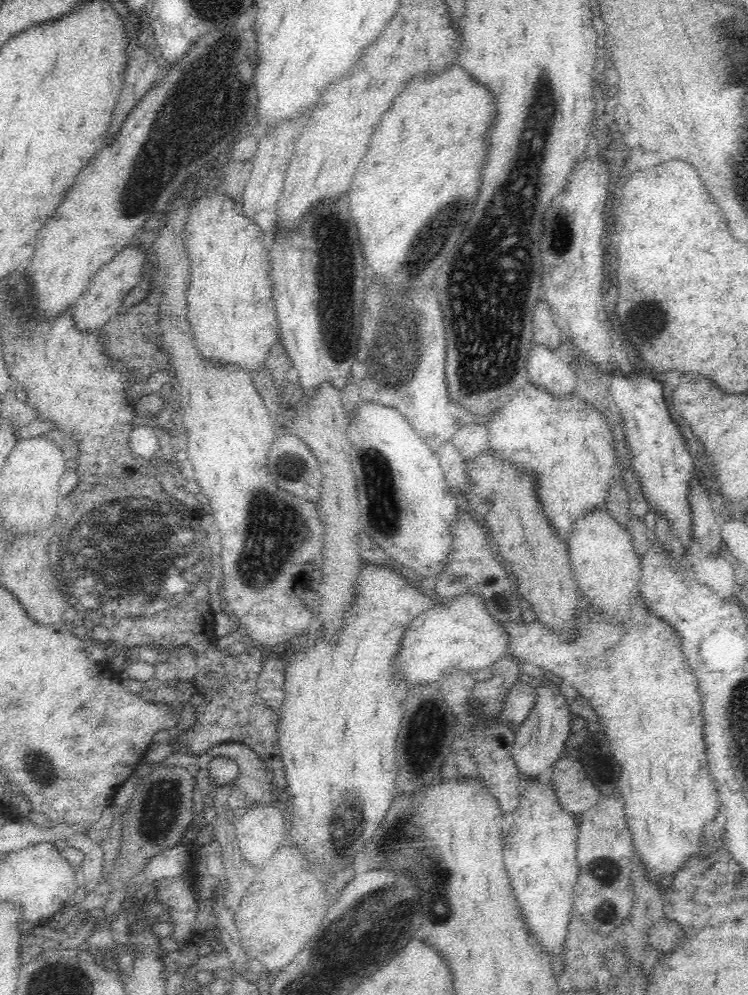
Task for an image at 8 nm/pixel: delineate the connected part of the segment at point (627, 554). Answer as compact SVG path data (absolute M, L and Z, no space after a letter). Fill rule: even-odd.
M606 507L585 512L582 518L579 518L567 538L567 551L570 564L578 585L577 590L583 596L583 605L592 604L594 609L600 608L608 618L622 622L628 620L632 614L632 598L638 596L640 592L639 582L641 580L641 559L634 553L634 545L631 534L626 527L618 524L612 515L608 514Z

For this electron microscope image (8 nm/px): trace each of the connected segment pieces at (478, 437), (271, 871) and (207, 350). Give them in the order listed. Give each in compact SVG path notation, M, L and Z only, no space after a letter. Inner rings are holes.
M470 425L463 426L453 436L451 443L456 447L458 454L467 463L470 459L481 455L488 450L487 425Z
M288 841L284 843L266 864L257 869L254 882L246 890L240 906L233 912L234 925L239 932L239 942L248 960L256 959L262 964L262 971L271 975L284 970L288 964L296 960L296 956L315 937L328 910L326 886L310 871L300 850L288 844L290 844Z
M208 191L202 197L190 202L189 215L186 219L185 230L185 247L186 254L190 263L190 280L186 286L186 302L187 302L187 319L194 340L196 340L196 351L204 356L205 362L212 362L212 364L234 364L240 366L248 372L256 372L266 360L266 356L270 354L272 346L280 338L279 320L277 319L276 305L273 297L273 282L269 276L271 269L271 259L268 257L268 252L264 248L264 234L260 231L253 219L244 218L240 213L239 205L235 200L228 196Z

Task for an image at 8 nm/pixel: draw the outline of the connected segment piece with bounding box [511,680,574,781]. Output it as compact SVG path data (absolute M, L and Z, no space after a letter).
M540 680L540 686L535 689L537 701L532 707L528 718L520 726L515 734L511 755L514 764L524 780L538 779L550 768L562 755L563 747L570 732L570 720L572 715L568 700L564 694L558 691L554 682L546 683Z

